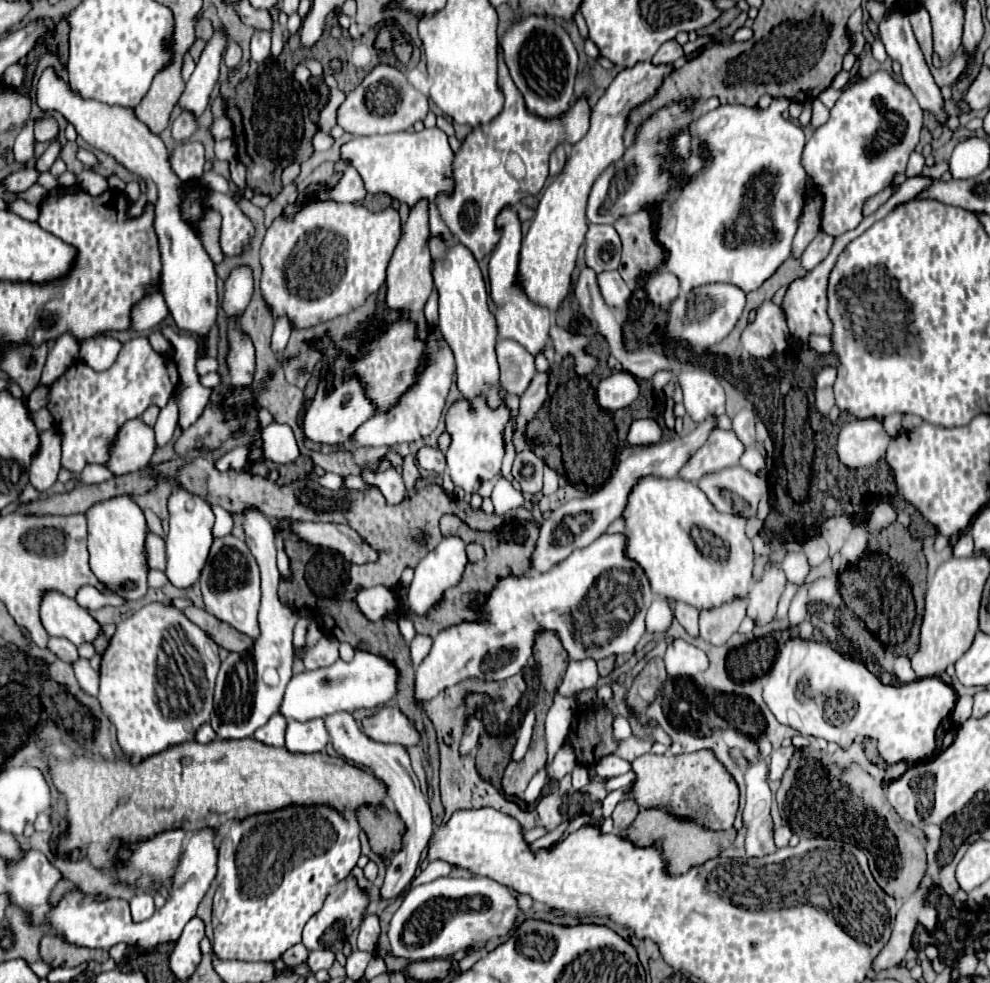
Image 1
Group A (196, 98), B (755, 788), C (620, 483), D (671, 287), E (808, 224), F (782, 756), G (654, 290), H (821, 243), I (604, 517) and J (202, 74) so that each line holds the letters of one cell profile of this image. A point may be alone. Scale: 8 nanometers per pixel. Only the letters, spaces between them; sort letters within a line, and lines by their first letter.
A J
B
C I
D G
E
F
H

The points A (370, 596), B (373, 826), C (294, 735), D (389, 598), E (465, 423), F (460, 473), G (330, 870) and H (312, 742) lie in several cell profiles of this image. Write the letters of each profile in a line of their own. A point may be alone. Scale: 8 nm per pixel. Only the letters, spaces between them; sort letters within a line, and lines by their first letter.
A D
B
C H
E F
G

